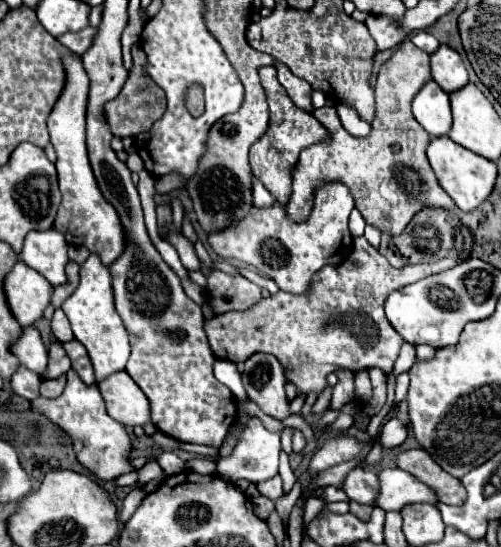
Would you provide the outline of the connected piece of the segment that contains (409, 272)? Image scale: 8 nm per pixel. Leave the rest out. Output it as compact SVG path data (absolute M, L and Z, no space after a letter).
M355 237L353 251L345 263L339 267L323 267L323 271L315 275L311 295L279 291L277 295L261 299L247 311L217 315L215 319L205 321L207 337L211 339L211 349L215 349L219 359L239 363L257 351L271 353L283 363L287 381L293 381L297 391L321 393L327 385L325 377L339 367L351 371L383 367L385 371L391 371L403 347L403 337L399 337L385 317L383 305L387 297L409 283L455 265L455 259L441 259L431 265L407 265L395 269L367 243L365 237Z

